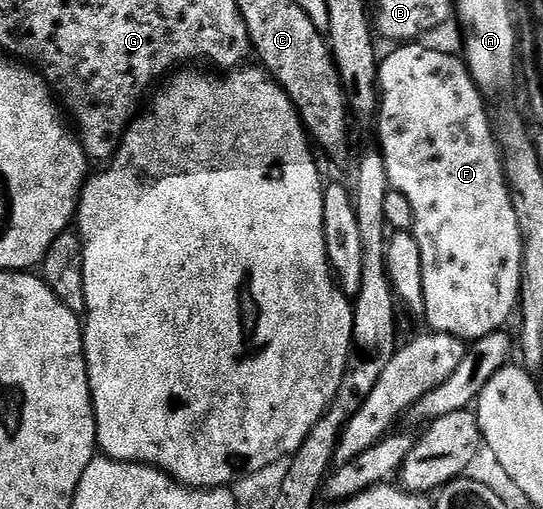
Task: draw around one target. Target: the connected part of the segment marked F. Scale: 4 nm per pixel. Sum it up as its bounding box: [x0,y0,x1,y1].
[375,43,524,343]

